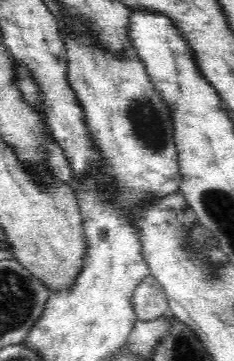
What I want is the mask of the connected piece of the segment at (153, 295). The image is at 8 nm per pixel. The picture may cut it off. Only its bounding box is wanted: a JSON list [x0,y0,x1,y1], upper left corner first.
[128,276,169,322]

